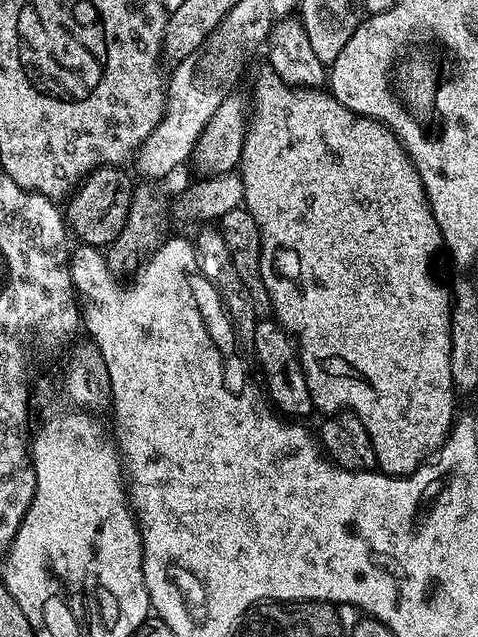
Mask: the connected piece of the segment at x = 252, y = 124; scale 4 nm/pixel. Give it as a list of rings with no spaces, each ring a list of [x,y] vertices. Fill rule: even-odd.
[[[266,72],[256,78],[256,91],[252,94],[252,106],[250,102],[250,117],[246,122],[238,173],[244,184],[243,209],[254,216],[260,228],[262,284],[266,284],[266,292],[270,292],[275,321],[294,336],[313,407],[317,411],[325,410],[323,413],[328,416],[337,412],[356,414],[370,436],[370,444],[376,453],[376,466],[389,476],[414,473],[440,449],[447,438],[457,413],[458,394],[453,387],[450,372],[450,324],[454,298],[449,287],[447,290],[436,279],[436,257],[442,254],[444,241],[438,220],[434,220],[434,212],[428,203],[422,180],[405,152],[404,145],[397,140],[396,133],[390,127],[377,118],[355,114],[350,108],[346,108],[346,104],[338,104],[331,92],[320,88],[290,86],[277,74]]]

